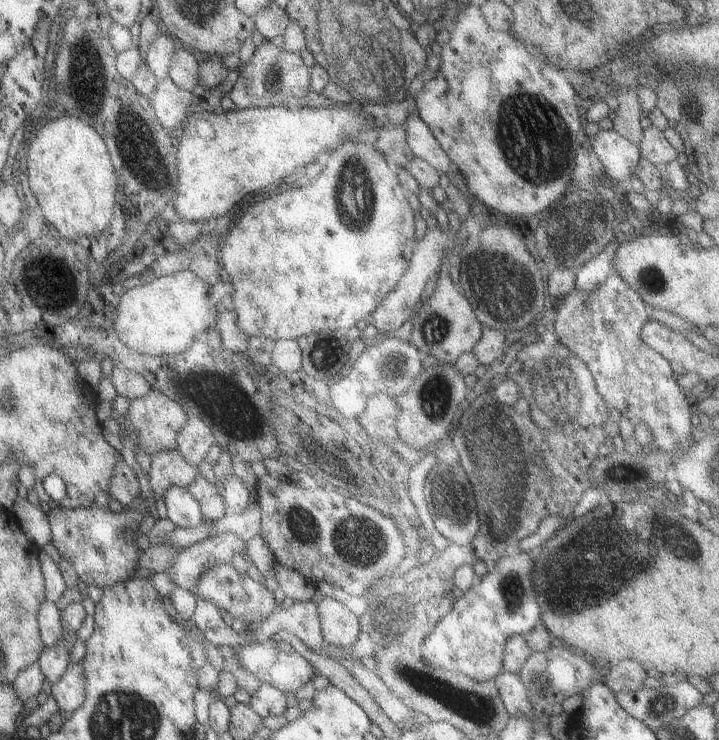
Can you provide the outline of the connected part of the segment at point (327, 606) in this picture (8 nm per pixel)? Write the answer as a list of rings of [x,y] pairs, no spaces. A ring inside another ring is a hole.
[[[316,596],[314,603],[324,645],[345,648],[356,641],[360,624],[345,606],[325,596]]]

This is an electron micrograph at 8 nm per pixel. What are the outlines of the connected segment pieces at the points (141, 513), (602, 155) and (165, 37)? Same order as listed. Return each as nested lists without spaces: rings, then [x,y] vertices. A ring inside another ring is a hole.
[[[140,499],[141,506],[115,513],[107,512],[105,508],[92,504],[85,508],[51,508],[45,514],[51,544],[60,558],[69,562],[80,585],[97,586],[103,590],[133,576],[133,572],[138,568],[137,558],[141,552],[137,547],[135,530],[148,513],[146,499]],[[123,534],[129,535],[131,542],[127,542]]]
[[[599,129],[593,134],[589,146],[603,166],[603,177],[608,177],[617,184],[627,185],[639,162],[638,145],[631,144],[613,129]]]
[[[164,30],[147,47],[143,56],[143,65],[157,81],[168,76],[167,70],[171,66],[172,56],[177,47],[177,40]]]

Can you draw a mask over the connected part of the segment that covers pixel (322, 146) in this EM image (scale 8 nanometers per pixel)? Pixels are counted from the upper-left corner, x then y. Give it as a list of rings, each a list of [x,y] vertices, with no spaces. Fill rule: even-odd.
[[[268,106],[265,108],[231,109],[198,112],[188,115],[182,123],[181,138],[175,154],[175,168],[177,168],[177,184],[175,184],[175,198],[171,206],[179,220],[187,222],[203,222],[207,218],[223,216],[229,212],[243,196],[253,194],[261,188],[275,184],[277,180],[291,174],[295,166],[313,162],[317,154],[323,150],[329,152],[343,144],[345,140],[355,140],[368,130],[375,130],[376,125],[369,116],[360,112],[358,106],[347,109]]]

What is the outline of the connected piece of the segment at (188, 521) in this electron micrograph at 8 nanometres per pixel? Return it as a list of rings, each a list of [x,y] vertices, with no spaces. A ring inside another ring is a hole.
[[[169,486],[163,492],[166,517],[175,527],[193,528],[202,522],[202,514],[197,502],[189,496],[186,488]]]

